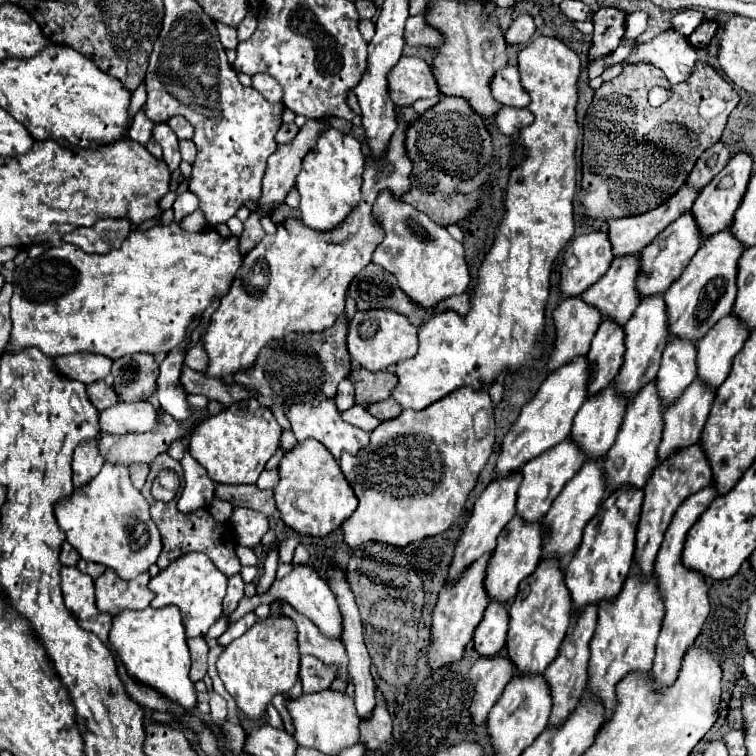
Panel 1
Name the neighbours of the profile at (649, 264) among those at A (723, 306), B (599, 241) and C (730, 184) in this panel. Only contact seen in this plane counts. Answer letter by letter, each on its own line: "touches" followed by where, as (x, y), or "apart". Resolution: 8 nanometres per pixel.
A: touches (685, 267)
B: apart
C: touches (695, 224)

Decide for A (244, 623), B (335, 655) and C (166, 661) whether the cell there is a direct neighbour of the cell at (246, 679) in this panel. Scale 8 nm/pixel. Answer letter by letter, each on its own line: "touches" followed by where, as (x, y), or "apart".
A: touches (241, 634)
B: touches (296, 631)
C: apart

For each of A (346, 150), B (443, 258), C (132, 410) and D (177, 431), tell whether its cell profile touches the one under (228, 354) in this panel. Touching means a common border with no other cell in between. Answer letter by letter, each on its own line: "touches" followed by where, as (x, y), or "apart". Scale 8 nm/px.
A: touches (351, 210)
B: touches (378, 220)
C: apart
D: apart

